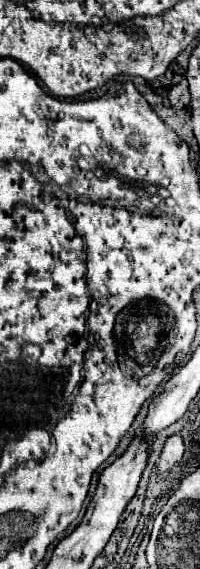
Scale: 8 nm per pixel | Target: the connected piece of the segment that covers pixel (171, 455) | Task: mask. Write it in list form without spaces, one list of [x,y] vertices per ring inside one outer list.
[[[174,434],[174,436],[170,436],[170,438],[166,440],[166,444],[164,444],[164,450],[162,450],[160,460],[158,460],[158,464],[156,464],[158,472],[166,472],[166,470],[172,468],[174,464],[178,464],[178,462],[182,460],[182,456],[184,456],[184,442],[182,442],[182,438],[180,438],[178,434]]]

